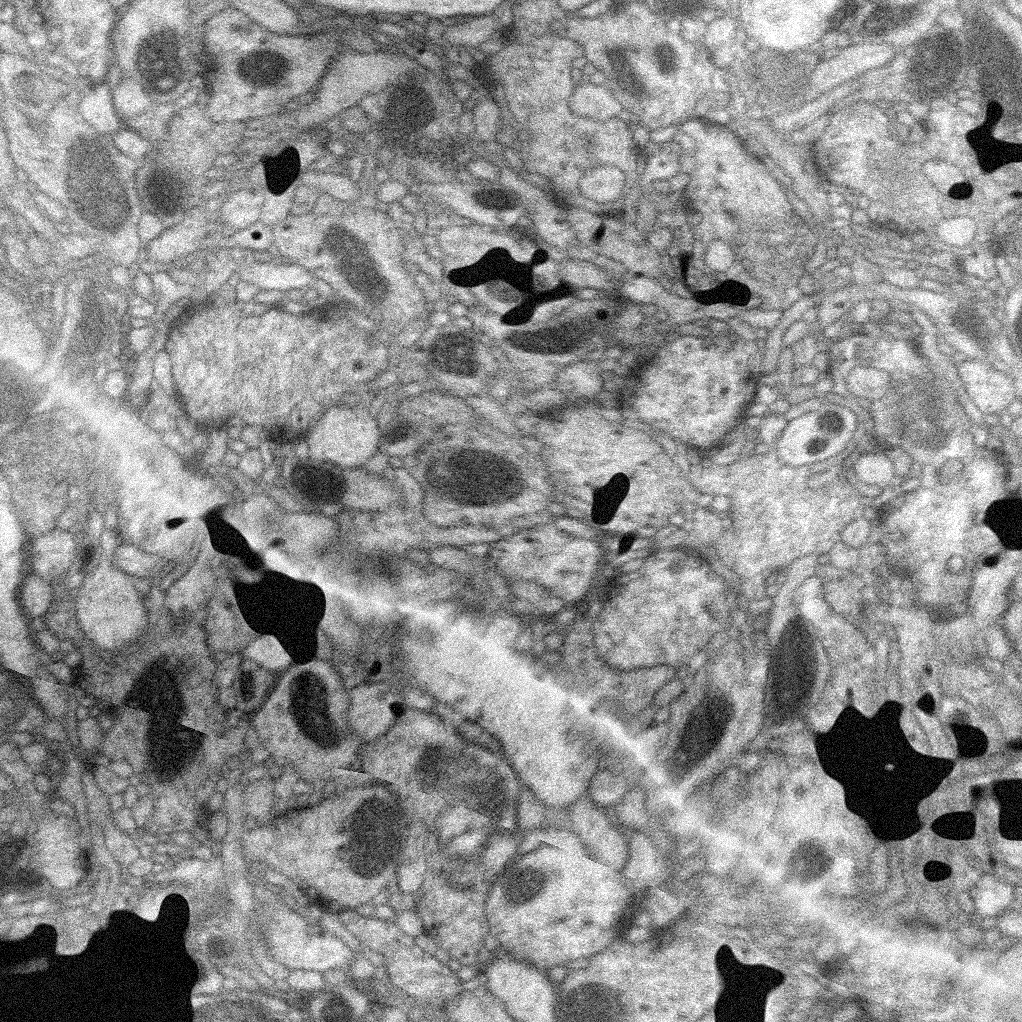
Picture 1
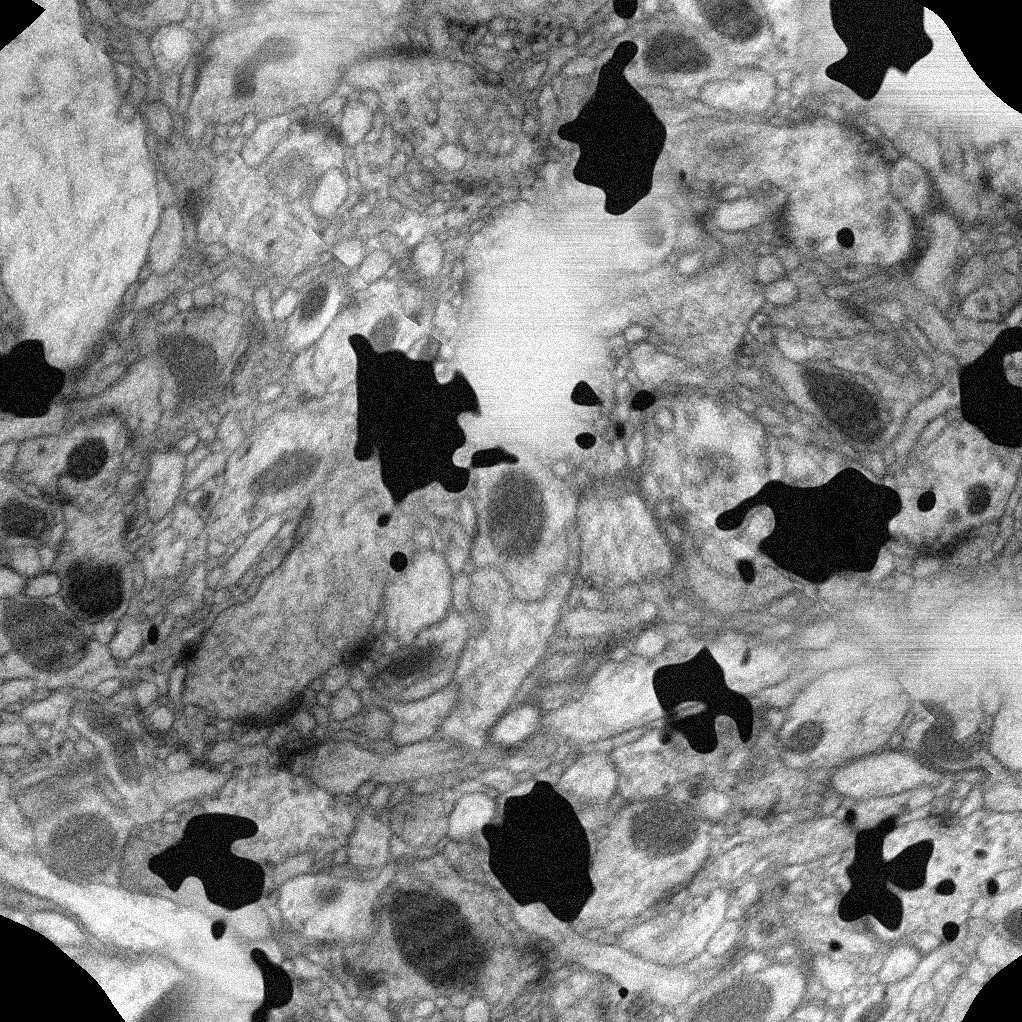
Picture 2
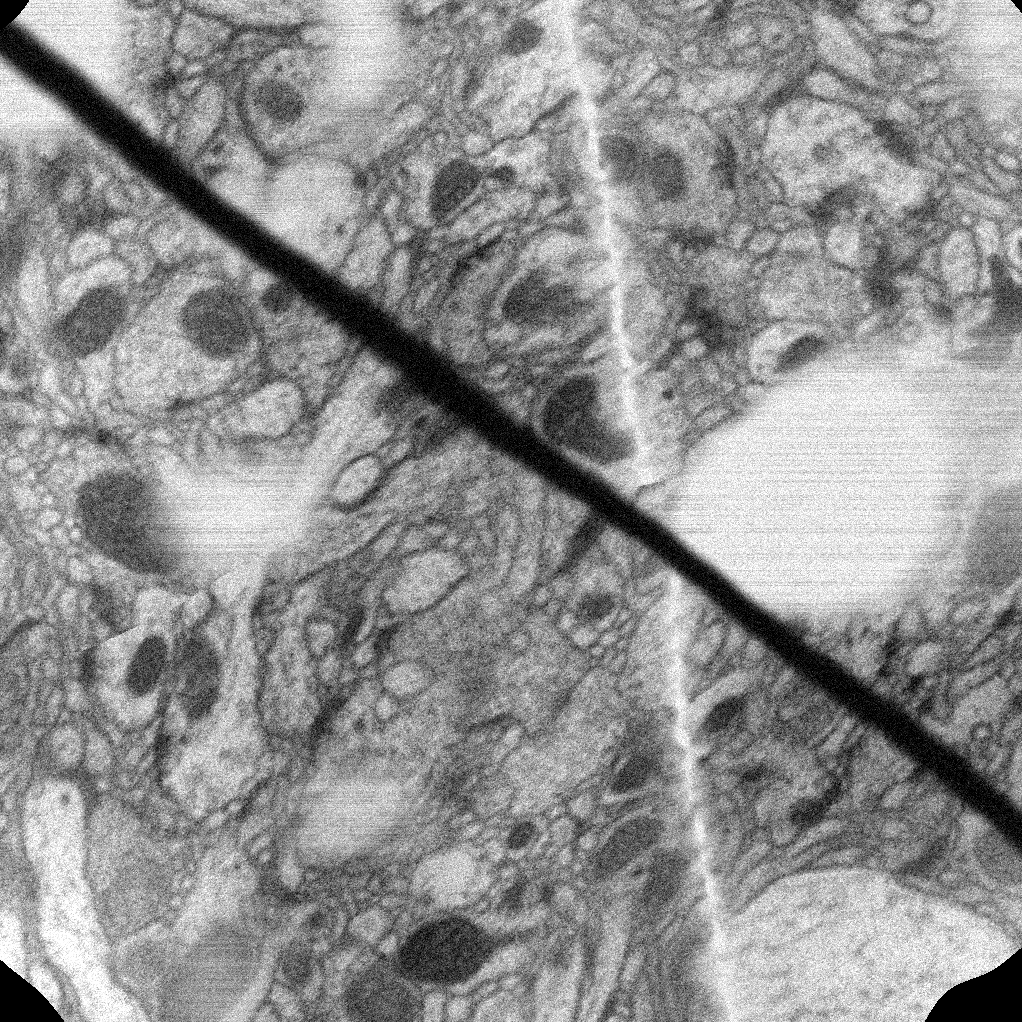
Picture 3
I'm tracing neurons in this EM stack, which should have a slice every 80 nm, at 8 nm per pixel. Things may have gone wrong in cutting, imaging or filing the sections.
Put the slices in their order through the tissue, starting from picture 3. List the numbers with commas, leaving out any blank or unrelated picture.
3, 2, 1

